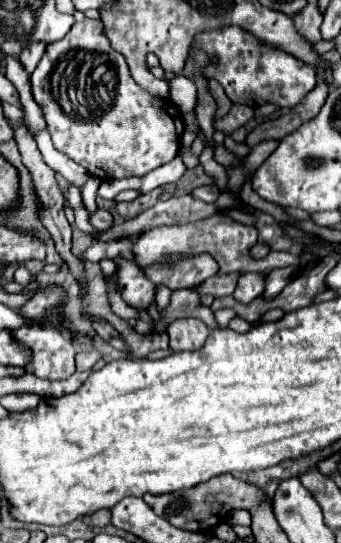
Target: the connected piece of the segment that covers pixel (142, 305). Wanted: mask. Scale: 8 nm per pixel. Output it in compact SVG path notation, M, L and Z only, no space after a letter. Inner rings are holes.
M124 258L114 260L116 262L116 280L122 288L122 298L128 306L148 312L148 308L154 304L156 296L156 284L152 284L144 272Z

